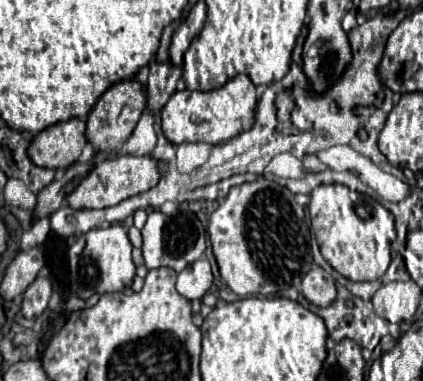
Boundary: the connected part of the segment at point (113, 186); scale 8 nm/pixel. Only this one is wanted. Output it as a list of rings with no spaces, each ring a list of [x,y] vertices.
[[[119,156],[115,160],[107,160],[107,162],[97,162],[95,168],[91,170],[91,174],[87,178],[83,178],[83,182],[67,196],[69,206],[75,210],[81,208],[107,208],[107,206],[115,206],[125,198],[131,198],[135,194],[147,192],[151,188],[157,186],[157,182],[161,180],[161,170],[159,170],[159,162],[151,156]]]

